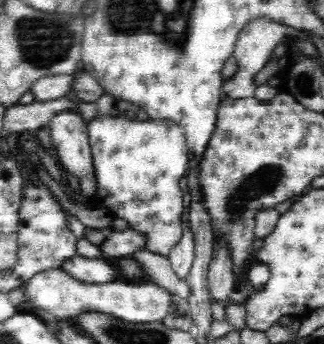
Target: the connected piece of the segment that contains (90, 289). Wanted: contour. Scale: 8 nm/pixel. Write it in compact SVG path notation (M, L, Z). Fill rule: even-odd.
M62 269L39 272L27 282L25 300L37 308L57 316L59 320L81 314L105 314L125 323L162 323L172 308L172 295L154 282L136 283L124 280L103 284L89 284L75 280Z

